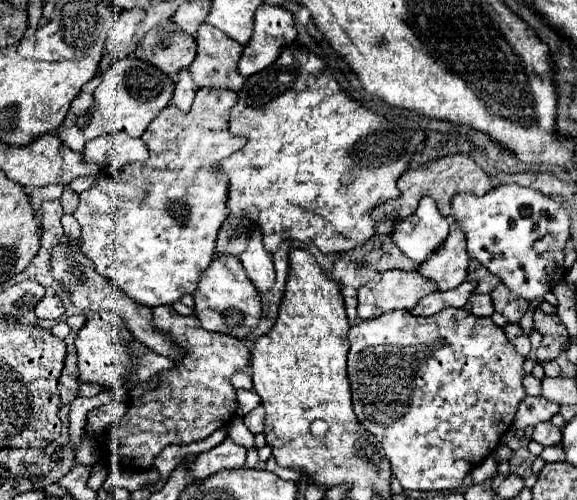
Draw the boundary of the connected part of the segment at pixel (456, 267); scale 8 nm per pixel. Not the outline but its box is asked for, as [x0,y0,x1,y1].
[417,224,467,292]

